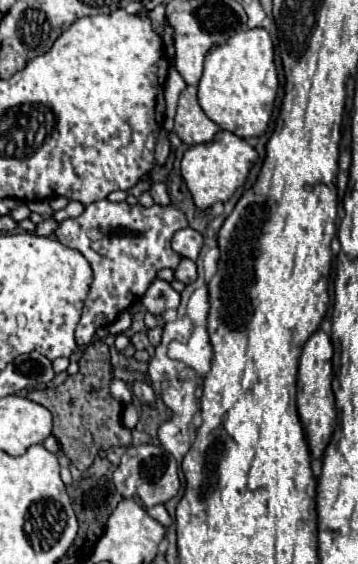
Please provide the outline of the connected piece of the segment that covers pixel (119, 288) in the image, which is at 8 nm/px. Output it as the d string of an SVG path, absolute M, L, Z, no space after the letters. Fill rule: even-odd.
M108 199L88 205L80 217L64 219L58 225L54 231L56 239L66 247L80 251L94 271L94 281L90 285L82 307L82 317L76 327L78 345L88 345L98 327L112 325L122 311L130 309L134 301L142 299L160 269L176 269L182 257L172 251L170 239L178 229L184 227L188 227L186 215L172 205L152 205L146 209L140 205L128 205L126 201L112 203ZM94 229L100 233L100 239L90 237L90 231Z

